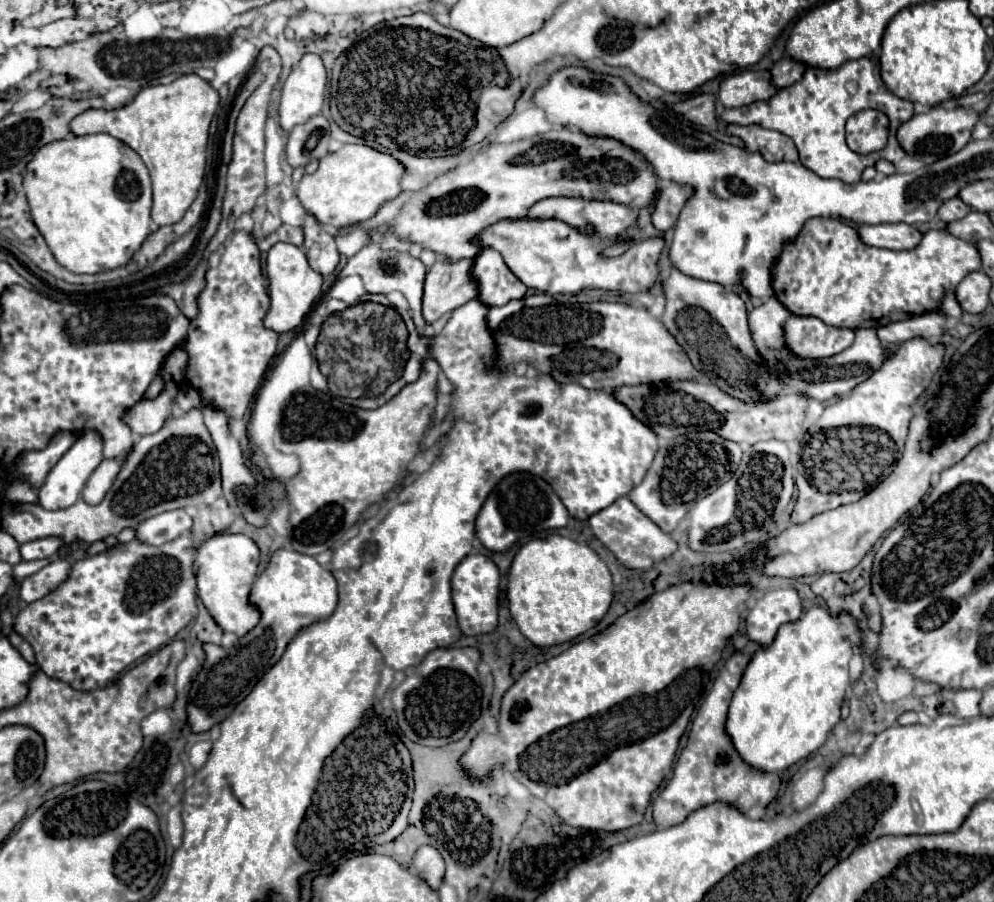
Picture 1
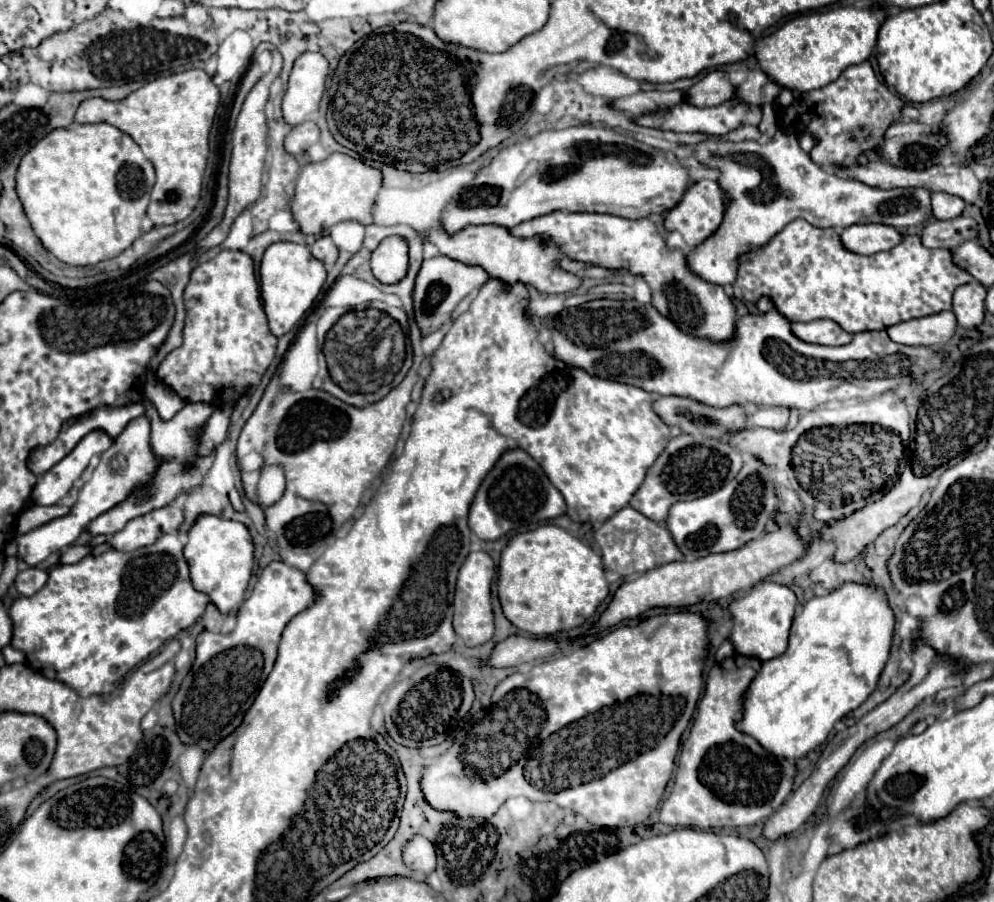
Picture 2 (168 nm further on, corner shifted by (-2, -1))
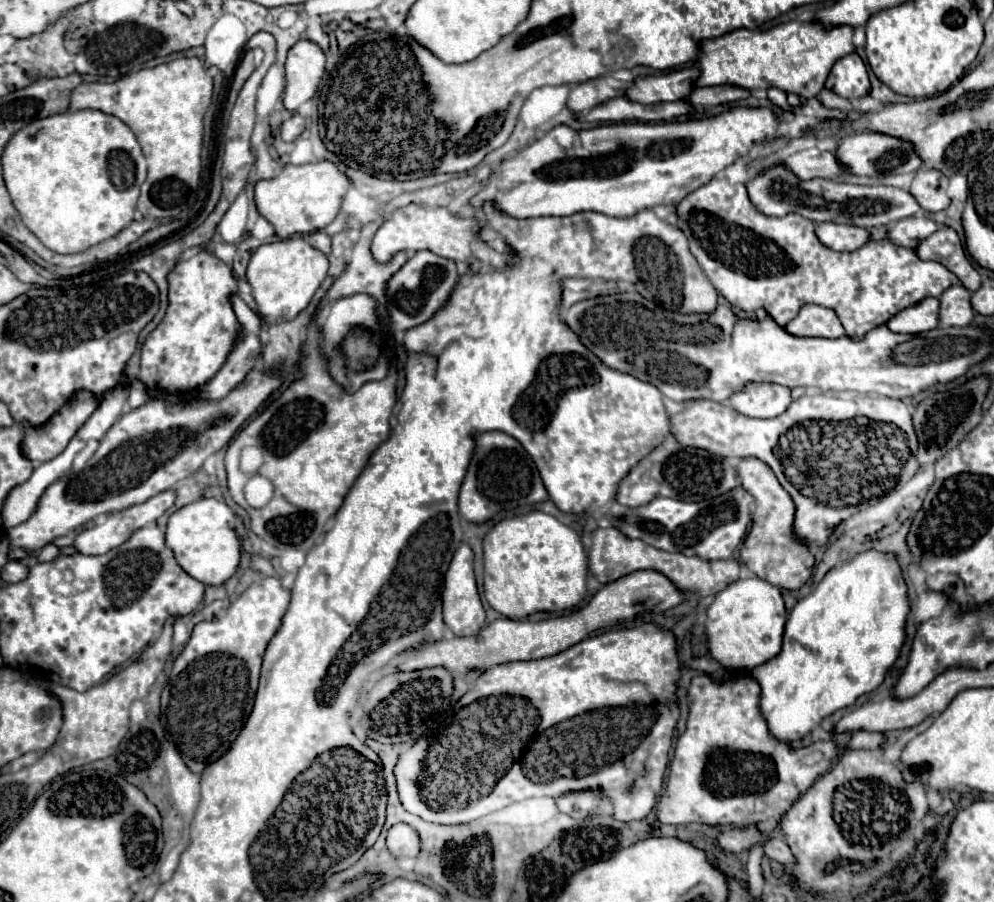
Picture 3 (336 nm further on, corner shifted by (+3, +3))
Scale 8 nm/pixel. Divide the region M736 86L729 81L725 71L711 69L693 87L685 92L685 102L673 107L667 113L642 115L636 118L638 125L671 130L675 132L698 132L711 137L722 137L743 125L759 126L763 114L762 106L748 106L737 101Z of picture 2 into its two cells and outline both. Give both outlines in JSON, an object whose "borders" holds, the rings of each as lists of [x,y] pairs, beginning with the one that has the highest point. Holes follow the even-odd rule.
{"borders":[[[[711,69],[685,92],[685,101],[696,107],[713,107],[731,101],[735,96],[736,86],[729,81],[729,75],[725,71]]],[[[732,97],[731,101],[725,101],[725,103],[713,107],[696,107],[685,101],[665,114],[642,115],[642,117],[636,118],[636,122],[641,126],[671,130],[673,132],[699,131],[699,133],[704,133],[711,137],[722,137],[743,125],[759,126],[763,117],[762,106],[748,106]]]]}

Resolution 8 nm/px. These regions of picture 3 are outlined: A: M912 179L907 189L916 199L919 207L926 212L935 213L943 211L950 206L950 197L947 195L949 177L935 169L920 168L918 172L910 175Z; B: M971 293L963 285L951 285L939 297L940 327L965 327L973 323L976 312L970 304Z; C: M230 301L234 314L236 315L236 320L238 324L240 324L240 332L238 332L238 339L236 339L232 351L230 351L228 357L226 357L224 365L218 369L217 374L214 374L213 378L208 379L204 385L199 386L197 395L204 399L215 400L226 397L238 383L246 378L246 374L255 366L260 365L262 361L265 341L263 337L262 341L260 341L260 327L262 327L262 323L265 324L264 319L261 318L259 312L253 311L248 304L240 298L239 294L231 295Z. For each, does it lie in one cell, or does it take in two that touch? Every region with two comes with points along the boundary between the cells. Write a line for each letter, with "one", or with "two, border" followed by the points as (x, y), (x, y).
A: one
B: one
C: one

